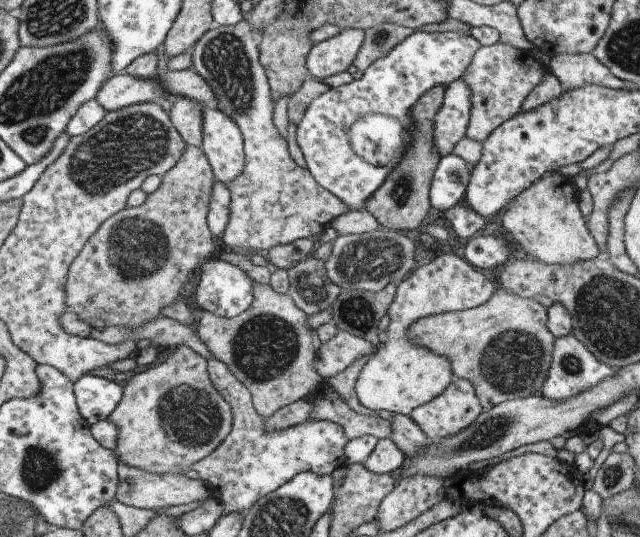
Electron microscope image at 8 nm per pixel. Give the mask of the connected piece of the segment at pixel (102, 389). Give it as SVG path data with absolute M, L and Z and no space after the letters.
M87 375L73 382L72 391L79 414L88 425L105 421L122 395L122 388L115 382Z

